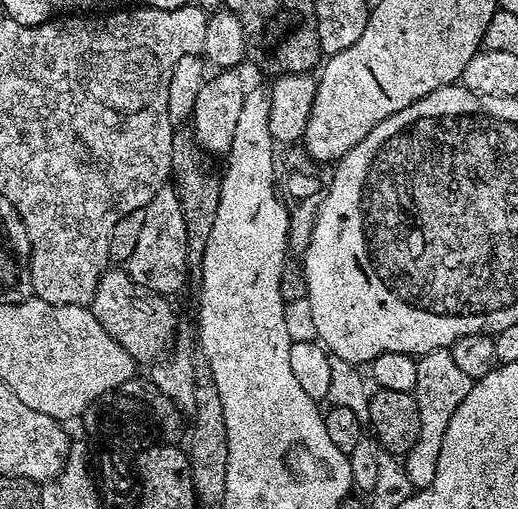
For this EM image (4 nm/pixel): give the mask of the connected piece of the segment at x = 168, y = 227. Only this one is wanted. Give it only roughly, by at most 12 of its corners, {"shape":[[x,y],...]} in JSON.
{"shape":[[177,188],[146,205],[127,264],[138,287],[173,297],[189,275]]}

